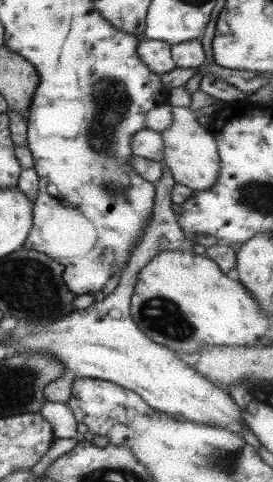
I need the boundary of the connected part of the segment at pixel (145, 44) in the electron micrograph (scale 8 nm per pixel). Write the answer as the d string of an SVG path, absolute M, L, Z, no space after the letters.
M141 37L137 44L139 59L155 74L161 76L178 66L171 56L172 44L161 40L147 40Z

